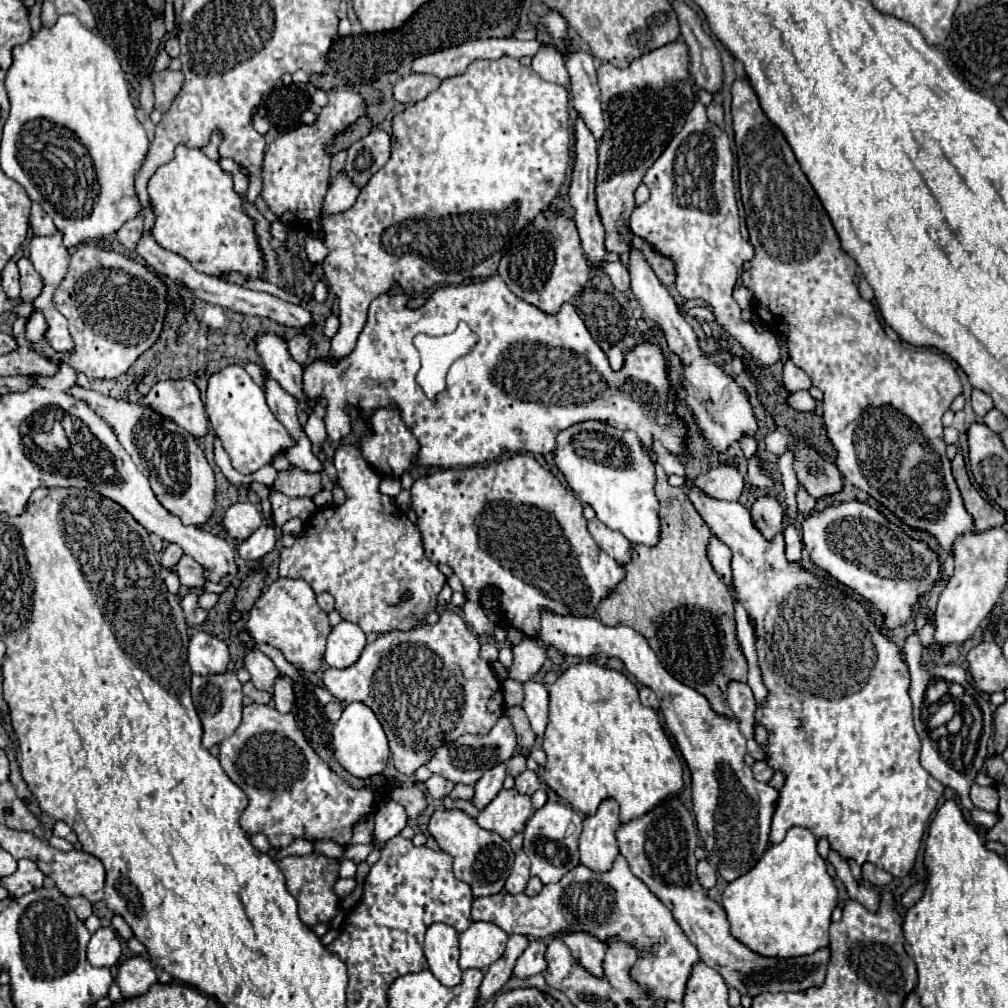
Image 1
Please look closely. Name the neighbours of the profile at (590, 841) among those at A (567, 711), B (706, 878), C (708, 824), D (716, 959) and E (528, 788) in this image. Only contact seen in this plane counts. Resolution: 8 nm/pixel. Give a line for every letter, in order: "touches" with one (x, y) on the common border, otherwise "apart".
A: touches (601, 801)
B: apart
C: apart
D: touches (616, 838)
E: apart

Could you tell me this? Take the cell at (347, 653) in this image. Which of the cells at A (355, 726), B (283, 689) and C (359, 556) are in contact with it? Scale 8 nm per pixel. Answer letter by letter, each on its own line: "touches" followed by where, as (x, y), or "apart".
A: apart
B: apart
C: touches (356, 624)

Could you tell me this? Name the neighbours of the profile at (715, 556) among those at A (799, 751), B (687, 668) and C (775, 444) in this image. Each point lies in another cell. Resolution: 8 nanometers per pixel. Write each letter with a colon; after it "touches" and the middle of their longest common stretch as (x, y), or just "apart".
A: touches (731, 554)
B: touches (712, 564)
C: apart

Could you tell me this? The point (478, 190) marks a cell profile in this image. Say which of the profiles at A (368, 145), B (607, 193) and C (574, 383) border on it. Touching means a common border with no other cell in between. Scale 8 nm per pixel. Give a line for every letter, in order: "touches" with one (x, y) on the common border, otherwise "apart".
A: touches (383, 165)
B: apart
C: touches (362, 326)

